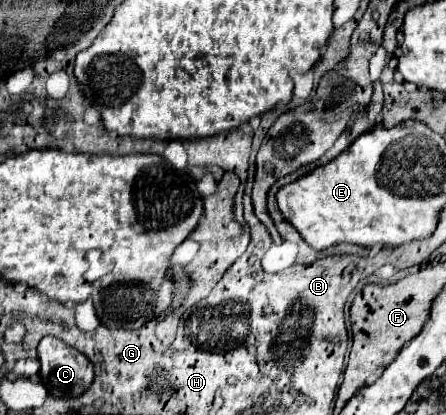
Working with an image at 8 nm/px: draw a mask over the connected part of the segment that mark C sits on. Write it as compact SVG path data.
M44 336L38 344L40 378L50 396L76 398L94 382L92 362L78 350L54 336Z

